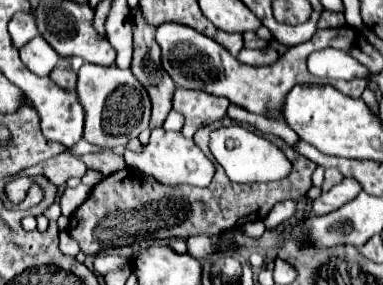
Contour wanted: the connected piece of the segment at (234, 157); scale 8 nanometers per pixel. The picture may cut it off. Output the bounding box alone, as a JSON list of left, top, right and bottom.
[209,124,293,182]

